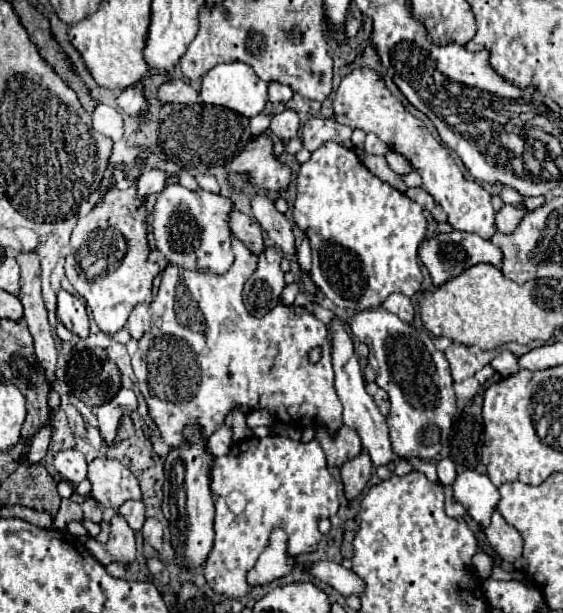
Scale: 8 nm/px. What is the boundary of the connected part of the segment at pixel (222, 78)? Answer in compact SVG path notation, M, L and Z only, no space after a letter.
M222 63L210 69L204 79L202 79L202 89L200 89L200 99L210 105L220 105L228 107L244 117L254 117L264 111L268 93L266 93L268 83L264 83L250 65L246 63Z

